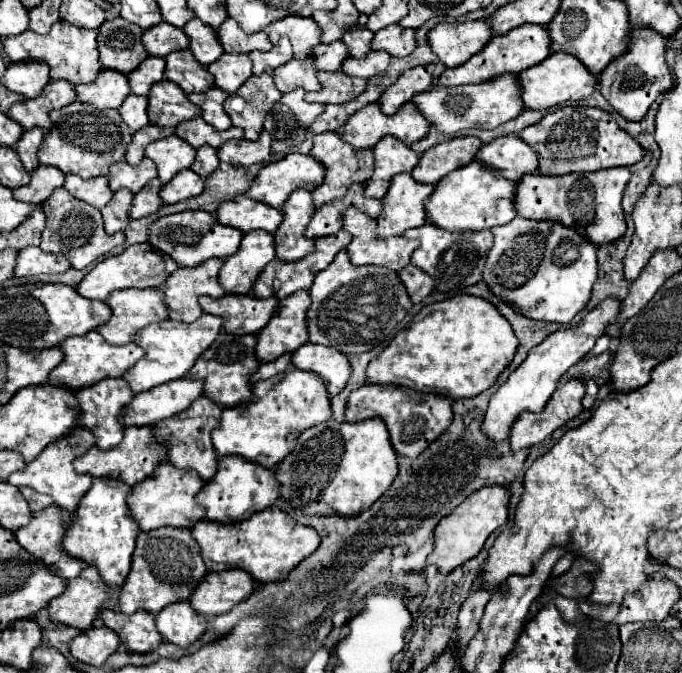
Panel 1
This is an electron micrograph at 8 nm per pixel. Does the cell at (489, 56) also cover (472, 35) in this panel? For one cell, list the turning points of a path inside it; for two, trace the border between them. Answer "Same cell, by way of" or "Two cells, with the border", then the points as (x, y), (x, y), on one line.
Two cells, with the border (447, 68), (453, 69), (463, 65), (470, 57), (479, 53), (492, 40), (493, 36)

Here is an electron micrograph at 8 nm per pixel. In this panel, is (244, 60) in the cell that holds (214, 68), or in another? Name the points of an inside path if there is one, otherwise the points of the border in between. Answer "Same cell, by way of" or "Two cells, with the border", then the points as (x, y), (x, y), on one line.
Same cell, by way of (229, 68)

